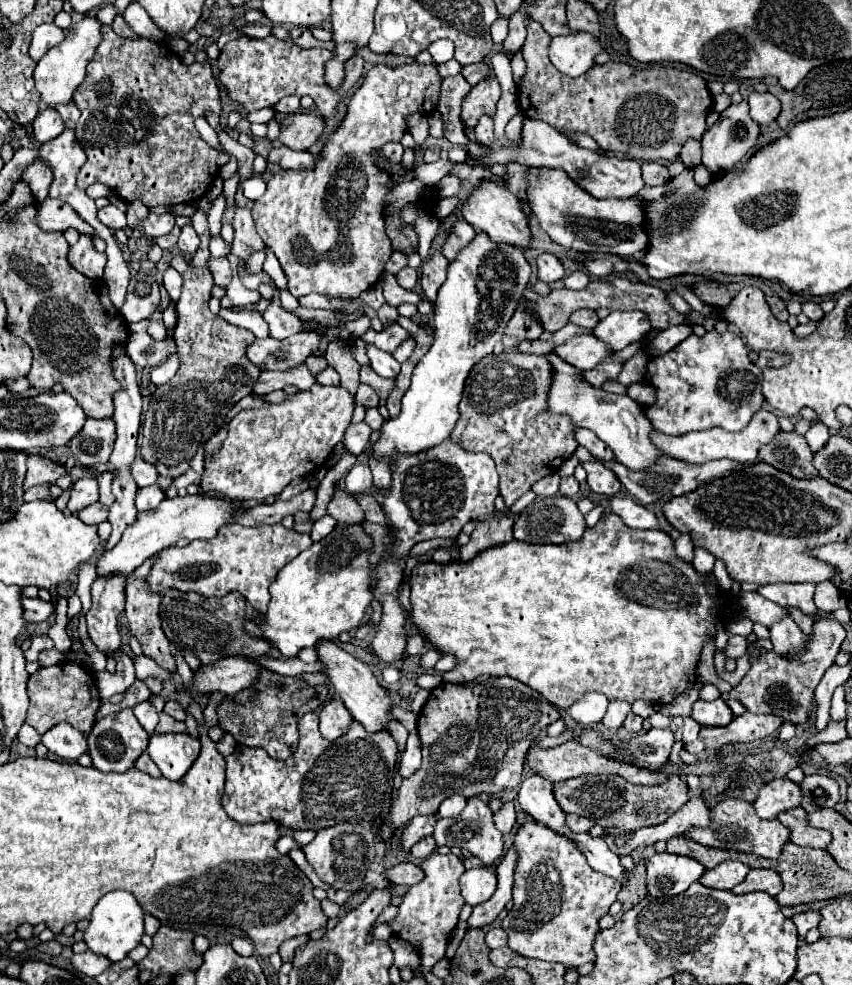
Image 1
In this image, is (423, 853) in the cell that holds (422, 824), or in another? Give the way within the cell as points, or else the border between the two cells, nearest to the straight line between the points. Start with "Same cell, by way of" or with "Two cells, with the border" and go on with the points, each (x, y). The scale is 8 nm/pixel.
Two cells, with the border (410, 852), (410, 848), (413, 847), (413, 845), (417, 843), (417, 841), (420, 841), (421, 839), (424, 839), (428, 836), (433, 836)

